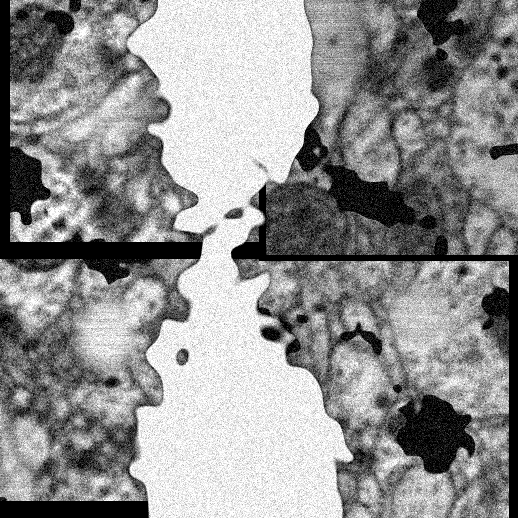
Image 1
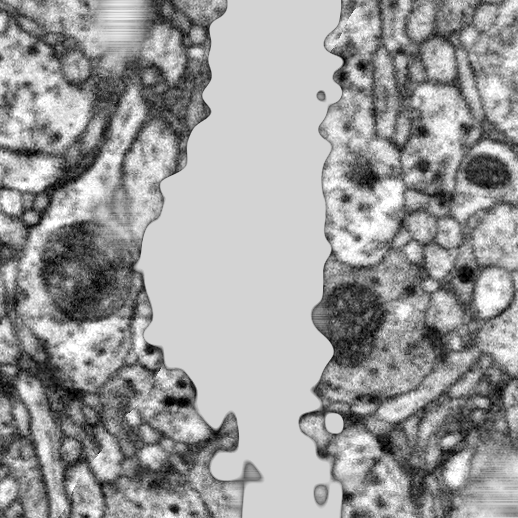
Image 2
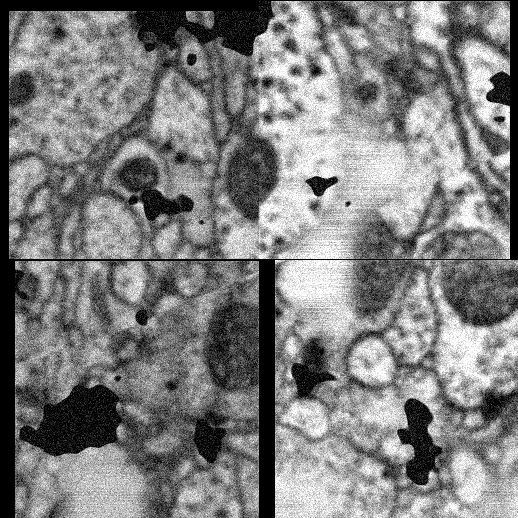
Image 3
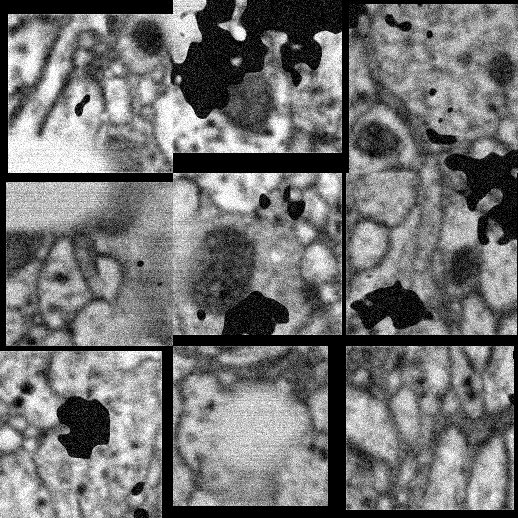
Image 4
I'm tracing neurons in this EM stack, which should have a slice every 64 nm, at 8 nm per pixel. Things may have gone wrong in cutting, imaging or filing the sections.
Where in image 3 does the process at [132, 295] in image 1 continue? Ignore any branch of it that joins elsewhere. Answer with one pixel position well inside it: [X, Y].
[370, 364]

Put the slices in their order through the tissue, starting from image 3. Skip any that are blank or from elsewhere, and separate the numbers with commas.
3, 4, 2, 1

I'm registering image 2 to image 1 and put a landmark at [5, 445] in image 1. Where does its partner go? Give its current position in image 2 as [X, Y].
[55, 495]

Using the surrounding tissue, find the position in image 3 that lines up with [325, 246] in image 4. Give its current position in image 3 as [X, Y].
[167, 294]

